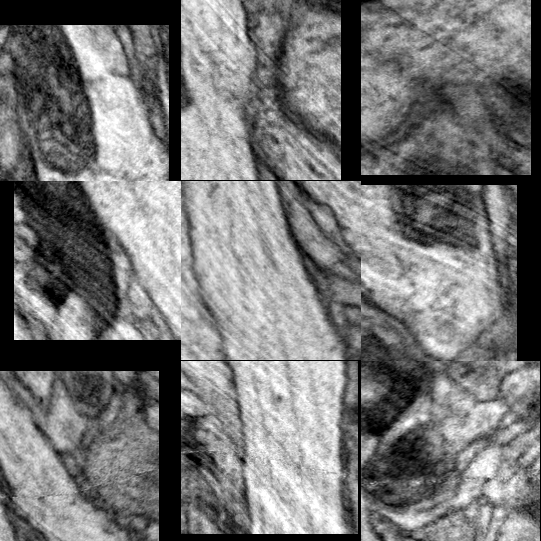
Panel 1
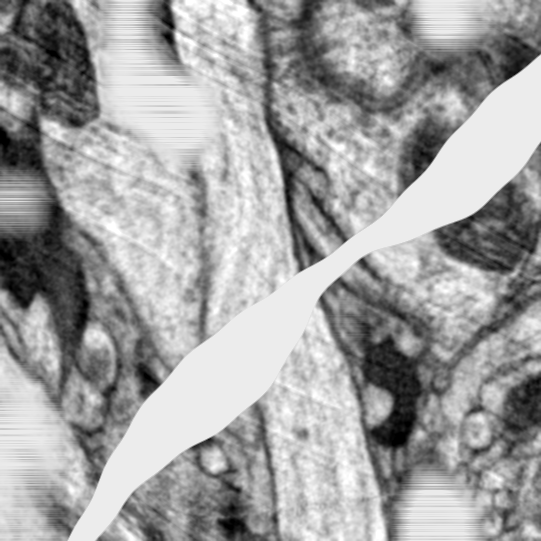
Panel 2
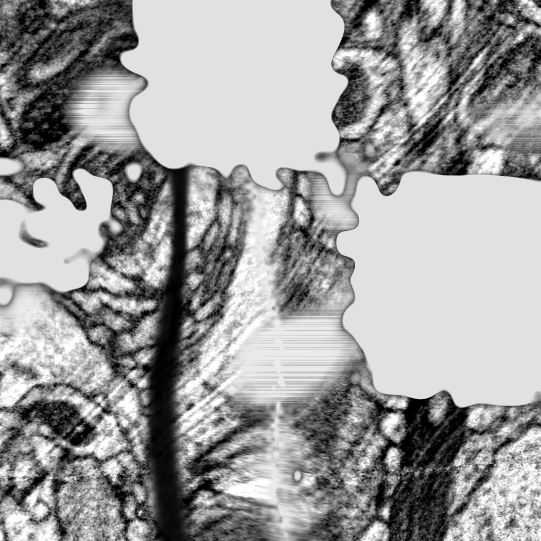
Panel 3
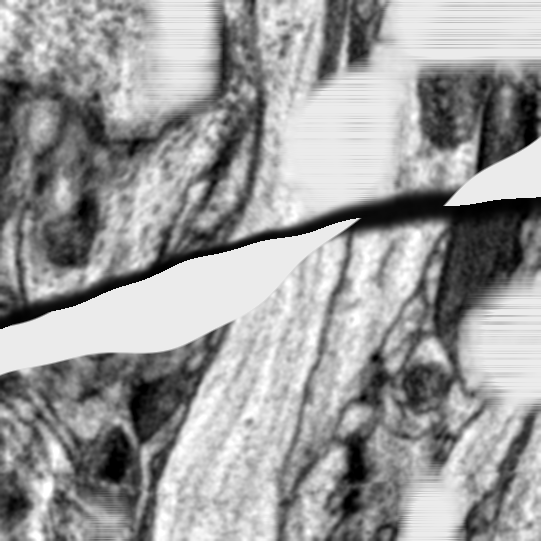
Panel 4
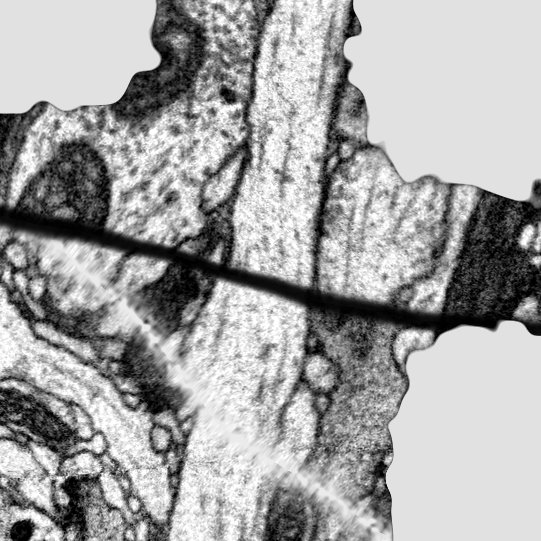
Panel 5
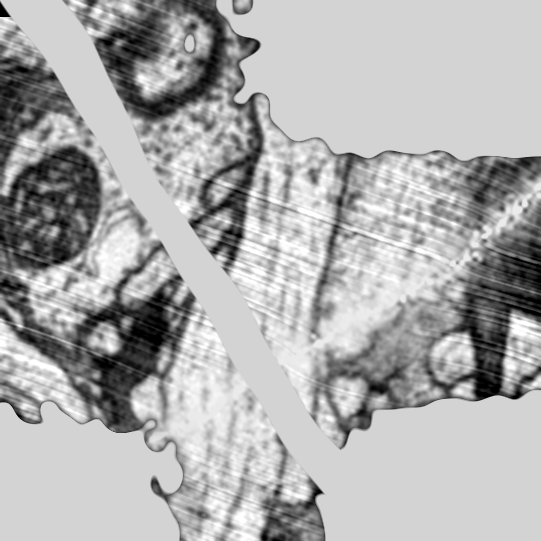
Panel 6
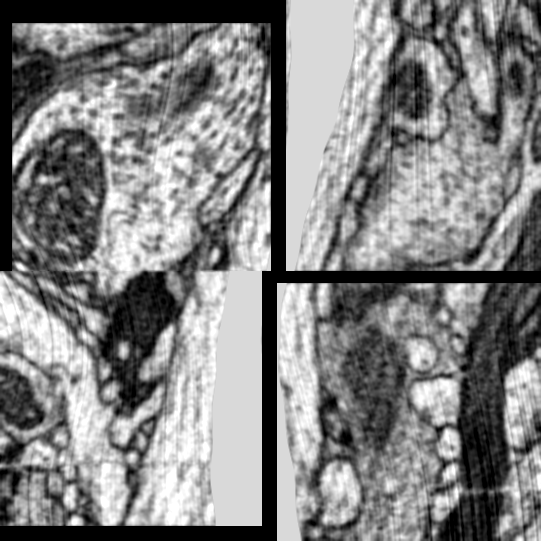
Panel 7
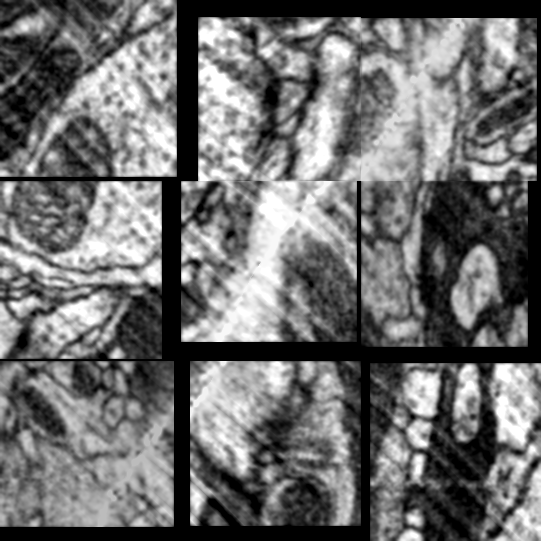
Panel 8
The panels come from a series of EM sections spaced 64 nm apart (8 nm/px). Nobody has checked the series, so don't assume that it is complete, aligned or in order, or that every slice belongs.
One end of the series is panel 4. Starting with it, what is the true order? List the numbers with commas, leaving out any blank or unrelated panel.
4, 1, 2, 6, 5, 7, 3, 8

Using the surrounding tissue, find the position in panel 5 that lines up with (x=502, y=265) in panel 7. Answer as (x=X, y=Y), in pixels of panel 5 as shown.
(x=447, y=282)

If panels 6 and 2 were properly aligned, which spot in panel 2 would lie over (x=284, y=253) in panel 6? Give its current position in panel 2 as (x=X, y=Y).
(x=252, y=239)

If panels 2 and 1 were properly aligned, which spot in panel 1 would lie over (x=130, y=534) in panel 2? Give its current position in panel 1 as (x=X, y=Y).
(x=86, y=522)

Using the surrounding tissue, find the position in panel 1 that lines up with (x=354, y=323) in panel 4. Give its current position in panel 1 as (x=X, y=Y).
(x=186, y=335)

